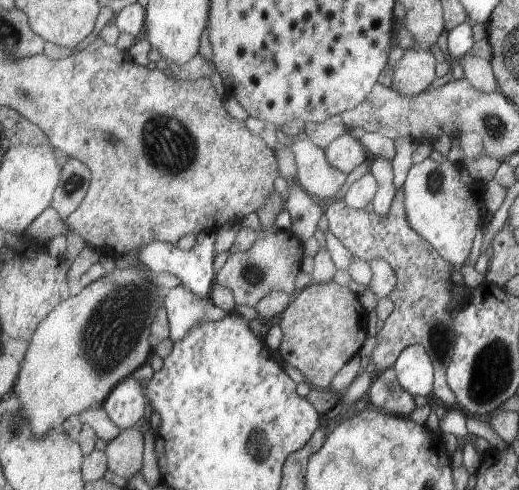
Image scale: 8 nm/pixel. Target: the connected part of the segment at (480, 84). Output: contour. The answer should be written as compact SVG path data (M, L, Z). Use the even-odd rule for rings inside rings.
M466 52L459 60L462 66L462 78L469 80L472 86L485 93L500 90L499 82L495 75L495 70L491 61Z

